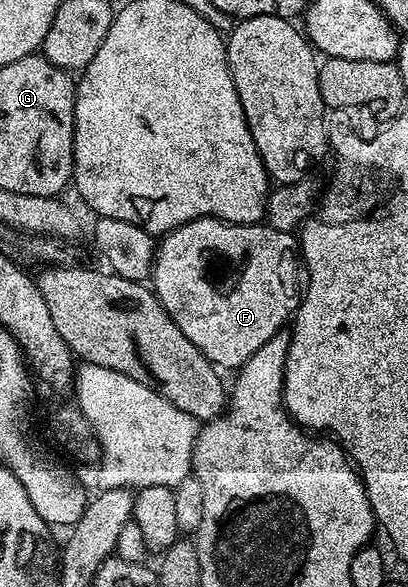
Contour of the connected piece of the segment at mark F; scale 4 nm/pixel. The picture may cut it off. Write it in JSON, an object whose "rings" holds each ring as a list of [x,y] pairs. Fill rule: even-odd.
{"rings":[[[196,219],[170,231],[156,244],[151,290],[163,305],[165,312],[171,317],[171,321],[175,321],[175,325],[179,325],[179,329],[183,329],[183,337],[187,337],[187,341],[191,341],[191,345],[195,345],[195,349],[202,351],[218,368],[233,367],[232,369],[239,369],[249,360],[251,353],[255,353],[255,349],[259,349],[259,345],[267,345],[267,341],[271,341],[273,334],[282,330],[290,322],[291,316],[297,310],[297,304],[300,303],[303,294],[302,280],[297,280],[297,267],[299,271],[298,247],[299,239],[296,234],[280,231],[264,222],[224,223],[221,219]],[[217,266],[221,266],[221,272],[218,275],[213,272]]]}

